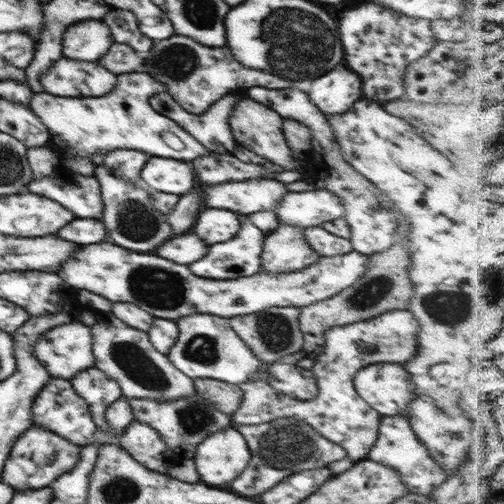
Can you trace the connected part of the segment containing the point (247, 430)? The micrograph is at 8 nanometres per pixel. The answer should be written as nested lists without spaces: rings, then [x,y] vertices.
[[[276,418],[272,422],[258,425],[234,425],[234,428],[246,439],[252,452],[248,468],[244,468],[236,482],[232,480],[230,484],[232,492],[238,492],[242,496],[262,494],[290,474],[325,468],[347,456],[346,450],[340,445],[320,436],[312,426],[298,422],[294,418]]]

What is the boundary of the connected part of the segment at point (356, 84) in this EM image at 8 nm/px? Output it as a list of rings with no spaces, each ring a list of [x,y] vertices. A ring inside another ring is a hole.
[[[344,67],[344,70],[332,70],[320,78],[316,78],[310,86],[310,100],[325,114],[336,115],[344,114],[352,108],[356,100],[363,98],[361,78],[350,69]]]

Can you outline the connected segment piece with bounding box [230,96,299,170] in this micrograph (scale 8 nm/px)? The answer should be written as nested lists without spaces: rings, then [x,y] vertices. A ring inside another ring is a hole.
[[[248,96],[243,98],[246,98],[246,100],[242,100],[242,104],[236,104],[236,110],[232,110],[232,116],[230,116],[230,126],[232,126],[236,142],[286,170],[297,168],[299,164],[294,160],[292,149],[284,139],[282,130],[284,118],[274,110],[270,110],[265,104],[250,100]]]

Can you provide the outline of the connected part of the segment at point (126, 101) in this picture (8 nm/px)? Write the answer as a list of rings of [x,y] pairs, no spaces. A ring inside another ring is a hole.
[[[132,72],[118,76],[114,90],[108,96],[94,98],[62,98],[50,94],[33,93],[28,106],[49,130],[50,140],[47,146],[63,148],[68,156],[82,156],[92,160],[93,154],[108,154],[118,148],[139,150],[150,156],[160,158],[174,158],[174,160],[194,160],[198,156],[206,156],[208,150],[202,148],[188,132],[184,132],[174,120],[158,114],[152,110],[148,98],[166,87],[156,82],[149,74]],[[174,134],[176,138],[172,138]],[[170,138],[174,146],[170,146]]]

